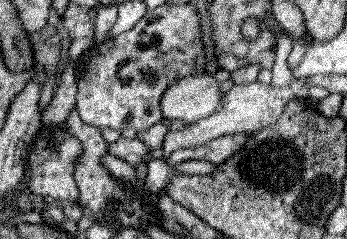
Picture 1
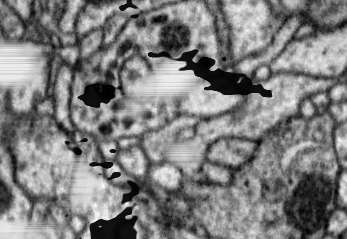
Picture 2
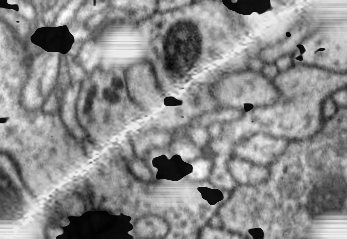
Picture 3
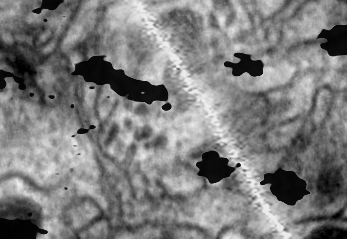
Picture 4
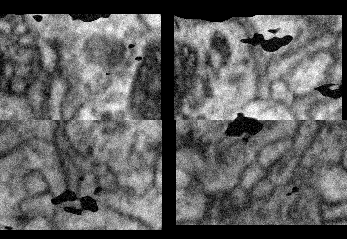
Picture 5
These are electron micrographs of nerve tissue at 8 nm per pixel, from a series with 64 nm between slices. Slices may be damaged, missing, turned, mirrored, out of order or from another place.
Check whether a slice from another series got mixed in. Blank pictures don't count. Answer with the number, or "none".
none

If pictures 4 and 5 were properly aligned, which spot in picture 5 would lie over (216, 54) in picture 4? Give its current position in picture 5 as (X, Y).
(205, 92)

